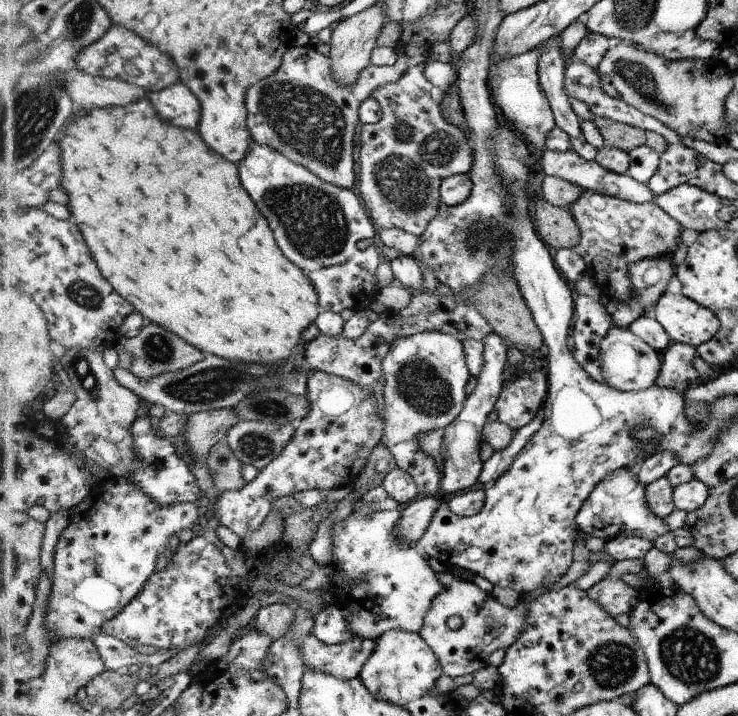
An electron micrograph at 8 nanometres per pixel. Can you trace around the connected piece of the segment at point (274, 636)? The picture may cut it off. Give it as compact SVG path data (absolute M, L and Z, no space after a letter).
M271 603L258 606L252 624L258 632L270 636L270 640L278 640L290 630L294 620L292 608L284 603Z

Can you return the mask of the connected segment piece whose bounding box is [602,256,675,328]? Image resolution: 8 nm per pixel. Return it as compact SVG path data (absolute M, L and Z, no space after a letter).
M669 256L644 258L632 264L628 276L631 276L633 296L625 302L609 299L606 295L602 299L613 325L628 328L641 316L651 313L674 274L675 265Z

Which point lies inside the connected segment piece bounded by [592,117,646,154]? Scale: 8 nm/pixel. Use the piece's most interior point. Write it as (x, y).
(623, 136)

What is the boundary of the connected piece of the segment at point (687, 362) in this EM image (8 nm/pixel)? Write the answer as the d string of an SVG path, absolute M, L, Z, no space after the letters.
M671 341L667 350L661 354L662 368L655 385L676 390L682 396L688 388L698 386L701 377L693 365L697 351L698 348L693 346Z

